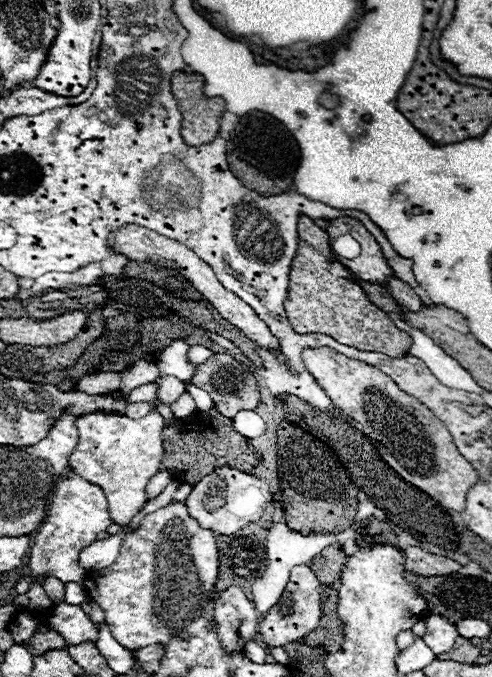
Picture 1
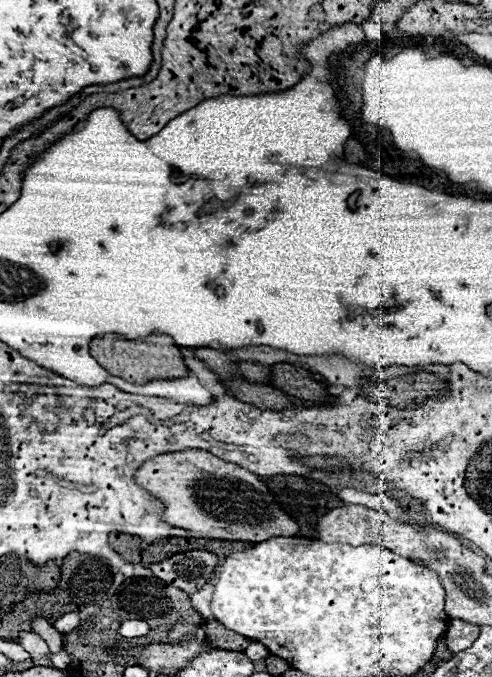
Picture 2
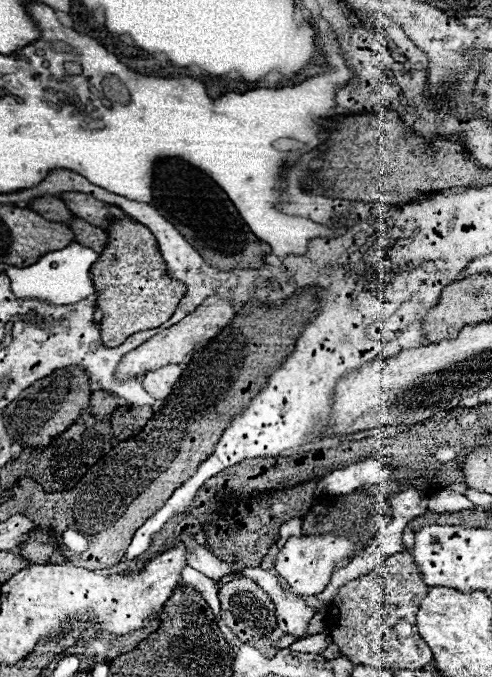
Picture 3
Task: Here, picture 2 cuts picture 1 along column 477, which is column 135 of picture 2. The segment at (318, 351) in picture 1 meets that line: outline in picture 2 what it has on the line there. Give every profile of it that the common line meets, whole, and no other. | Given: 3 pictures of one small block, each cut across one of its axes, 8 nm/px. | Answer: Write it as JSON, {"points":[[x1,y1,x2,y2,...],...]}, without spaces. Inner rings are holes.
{"points":[[180,450,148,458,136,470,134,480,164,504,160,514,164,522,202,532,204,538,264,542,274,536,298,534,298,524,276,502,270,508,270,492,256,474,214,458,206,450]]}

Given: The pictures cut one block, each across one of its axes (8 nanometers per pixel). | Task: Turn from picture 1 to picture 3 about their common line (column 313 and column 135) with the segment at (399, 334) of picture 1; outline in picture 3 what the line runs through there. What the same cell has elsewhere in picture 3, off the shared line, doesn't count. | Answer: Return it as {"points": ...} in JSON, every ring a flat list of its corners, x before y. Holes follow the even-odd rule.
{"points":[[124,216,114,218,108,228,108,244,92,268,92,280,98,292,96,306,102,310,102,342,108,348,120,346,128,336,164,324,184,296,184,286,166,274,152,232]]}

